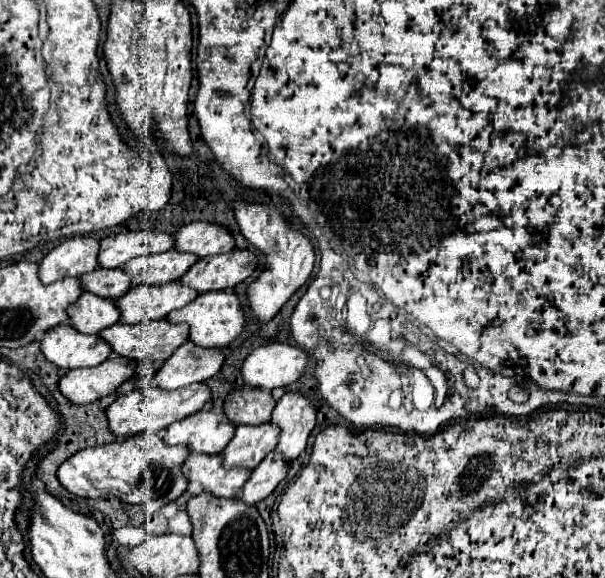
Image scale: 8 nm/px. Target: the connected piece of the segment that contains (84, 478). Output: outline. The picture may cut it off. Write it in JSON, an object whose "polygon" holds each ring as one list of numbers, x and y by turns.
{"polygon":[[139,433,111,445,99,445,91,449,83,449,77,455,69,457,59,467,61,485,77,497,105,497,115,495,125,503,141,505,147,501,161,499,161,507,181,497,189,485,187,477,181,471,181,465,189,457,187,445,169,447,155,433]]}

